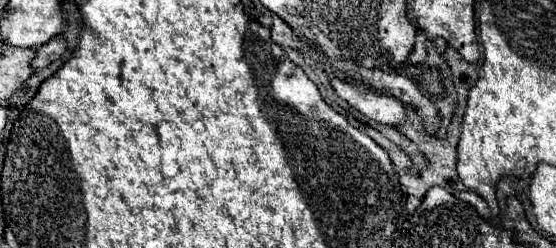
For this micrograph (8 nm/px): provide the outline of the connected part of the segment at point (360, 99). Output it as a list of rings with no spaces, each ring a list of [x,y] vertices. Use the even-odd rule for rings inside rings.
[[[327,67],[323,69],[329,73],[331,85],[337,91],[337,95],[345,99],[351,107],[355,107],[359,113],[363,113],[367,119],[383,123],[383,125],[391,125],[391,127],[399,127],[407,121],[405,107],[395,97],[381,97],[381,95],[367,93],[355,85],[339,81],[337,77],[333,77],[333,73]]]

